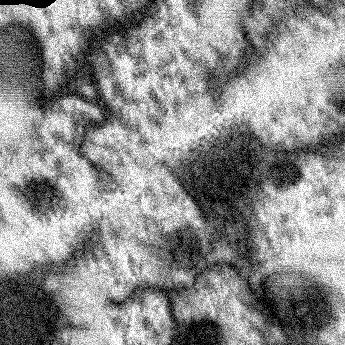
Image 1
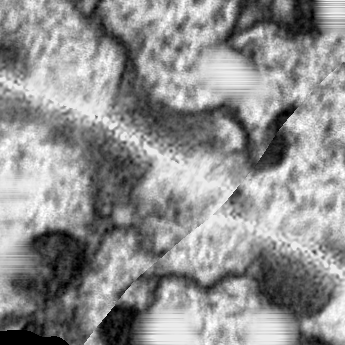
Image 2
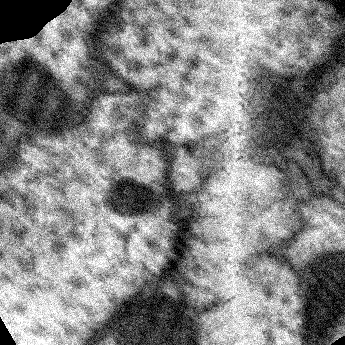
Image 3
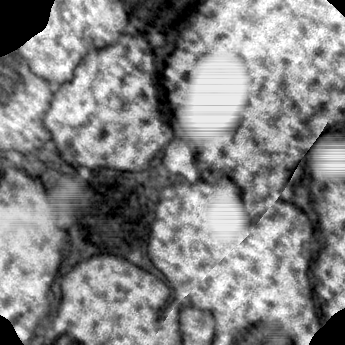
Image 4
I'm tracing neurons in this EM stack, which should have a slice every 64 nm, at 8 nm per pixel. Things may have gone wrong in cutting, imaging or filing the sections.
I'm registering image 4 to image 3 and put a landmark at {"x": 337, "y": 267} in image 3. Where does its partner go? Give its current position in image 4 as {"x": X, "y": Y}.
{"x": 0, "y": 87}

